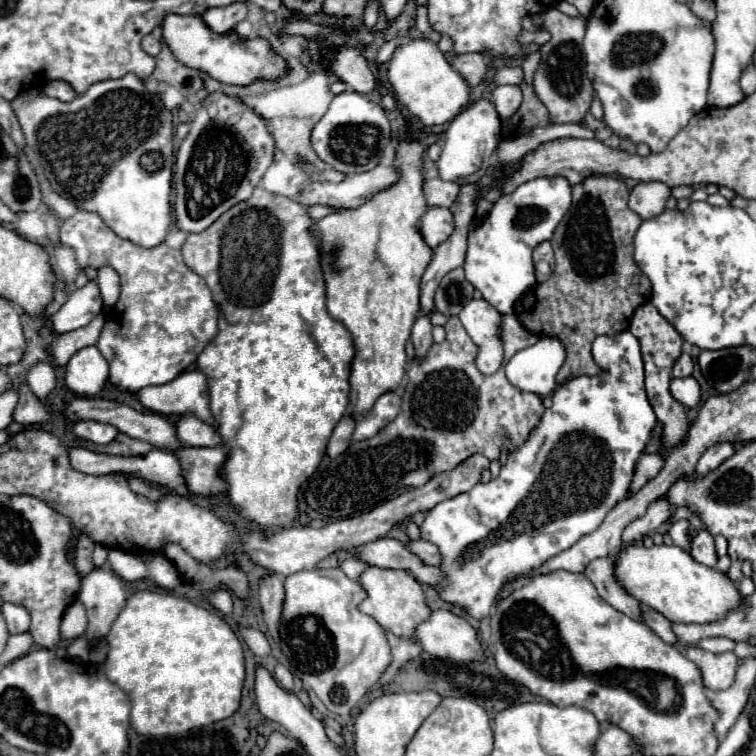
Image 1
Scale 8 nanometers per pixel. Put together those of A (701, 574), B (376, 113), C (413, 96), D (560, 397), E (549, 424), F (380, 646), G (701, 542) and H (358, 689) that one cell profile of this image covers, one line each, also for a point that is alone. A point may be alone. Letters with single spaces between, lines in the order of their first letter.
A
B
C
D E
F H
G

